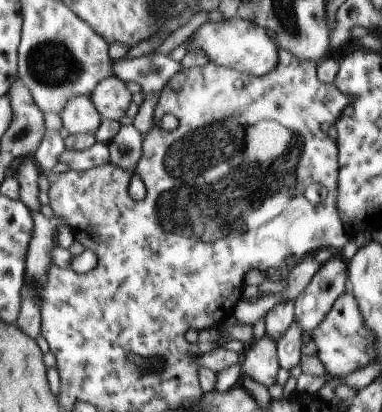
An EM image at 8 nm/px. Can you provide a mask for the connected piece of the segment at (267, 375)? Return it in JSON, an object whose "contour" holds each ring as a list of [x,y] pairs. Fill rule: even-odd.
{"contour":[[[268,335],[251,342],[239,365],[241,365],[241,373],[246,377],[250,377],[262,387],[270,387],[275,382],[279,368],[276,359],[276,343],[268,339]]]}

